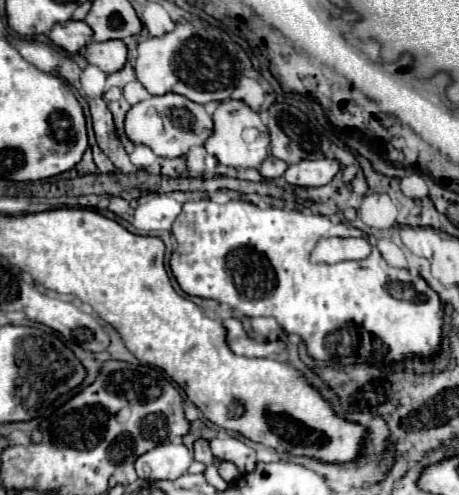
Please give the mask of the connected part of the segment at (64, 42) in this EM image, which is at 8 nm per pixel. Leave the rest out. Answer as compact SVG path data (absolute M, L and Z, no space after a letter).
M65 21L65 23L57 23L51 33L49 33L49 39L69 51L69 53L77 53L81 47L85 47L89 41L91 41L91 27L85 23L85 21Z

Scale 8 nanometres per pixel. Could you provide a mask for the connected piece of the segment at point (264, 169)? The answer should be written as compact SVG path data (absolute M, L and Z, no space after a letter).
M269 155L269 157L261 163L259 173L263 175L263 179L275 179L275 177L281 177L281 175L285 173L285 169L287 169L287 163L285 163L285 161Z

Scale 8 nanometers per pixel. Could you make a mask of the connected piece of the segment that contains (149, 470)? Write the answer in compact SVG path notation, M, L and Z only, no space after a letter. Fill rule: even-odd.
M165 443L143 453L135 461L141 479L177 479L193 463L193 455L183 443Z

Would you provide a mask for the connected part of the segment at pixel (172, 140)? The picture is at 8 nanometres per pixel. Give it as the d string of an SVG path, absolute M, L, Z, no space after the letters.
M167 93L133 105L125 117L125 133L135 145L147 145L155 155L173 159L185 155L193 145L203 145L205 139L213 133L213 121L203 105L197 105L183 95Z

